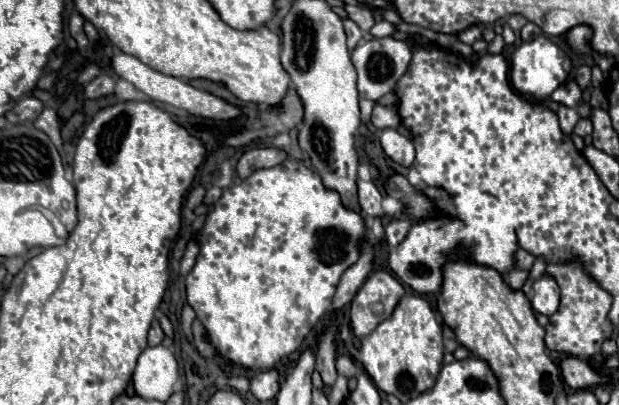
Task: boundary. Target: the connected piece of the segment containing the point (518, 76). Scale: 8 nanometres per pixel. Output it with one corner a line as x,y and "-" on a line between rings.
537,36
531,42
521,44
511,56
511,82
517,92
531,100
547,100
569,74
569,56
547,36

